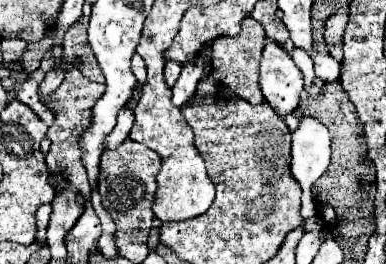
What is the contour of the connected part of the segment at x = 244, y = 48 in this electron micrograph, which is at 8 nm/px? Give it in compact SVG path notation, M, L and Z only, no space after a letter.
M249 16L241 22L241 32L237 36L217 38L213 42L213 48L211 48L211 72L209 72L207 78L203 78L197 84L197 92L193 94L189 104L217 96L219 86L233 90L239 98L243 98L251 104L261 104L263 94L261 94L261 88L259 88L259 60L261 60L261 50L265 46L265 38L267 36L265 36L263 26Z

